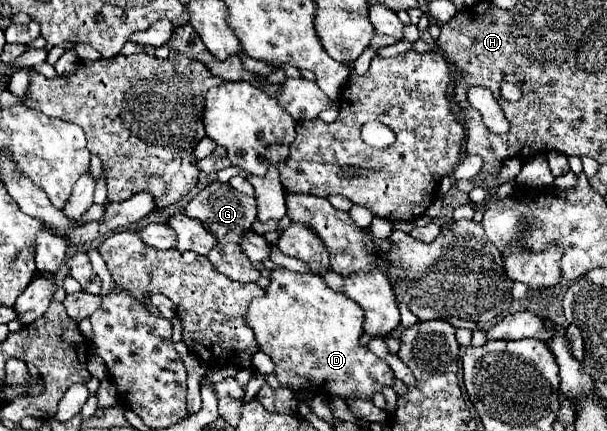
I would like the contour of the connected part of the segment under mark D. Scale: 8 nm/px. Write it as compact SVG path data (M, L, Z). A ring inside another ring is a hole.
M273 269L269 277L269 287L265 295L253 299L247 309L247 327L253 329L259 349L271 357L275 363L275 377L283 387L307 391L309 385L317 383L327 395L339 395L345 401L349 397L371 399L383 387L393 387L395 375L389 365L371 353L367 347L361 347L359 339L363 333L363 309L343 293L331 291L323 277L309 275L309 273L293 273L287 269Z

